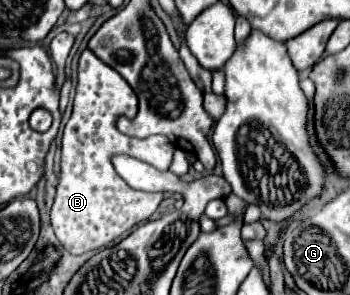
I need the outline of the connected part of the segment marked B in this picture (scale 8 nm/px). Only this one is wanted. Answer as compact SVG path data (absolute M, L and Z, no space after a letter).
M84 49L78 61L74 109L62 137L62 171L52 205L54 233L70 251L62 259L64 265L70 265L70 261L83 265L99 250L118 244L132 233L134 225L148 221L164 199L164 193L144 193L132 189L124 179L120 179L112 165L114 155L130 155L162 171L166 171L172 163L174 145L168 137L134 139L116 129L116 115L133 119L137 112L138 99L128 81L124 81L124 77L112 67L104 65L104 61L100 61L90 49Z

